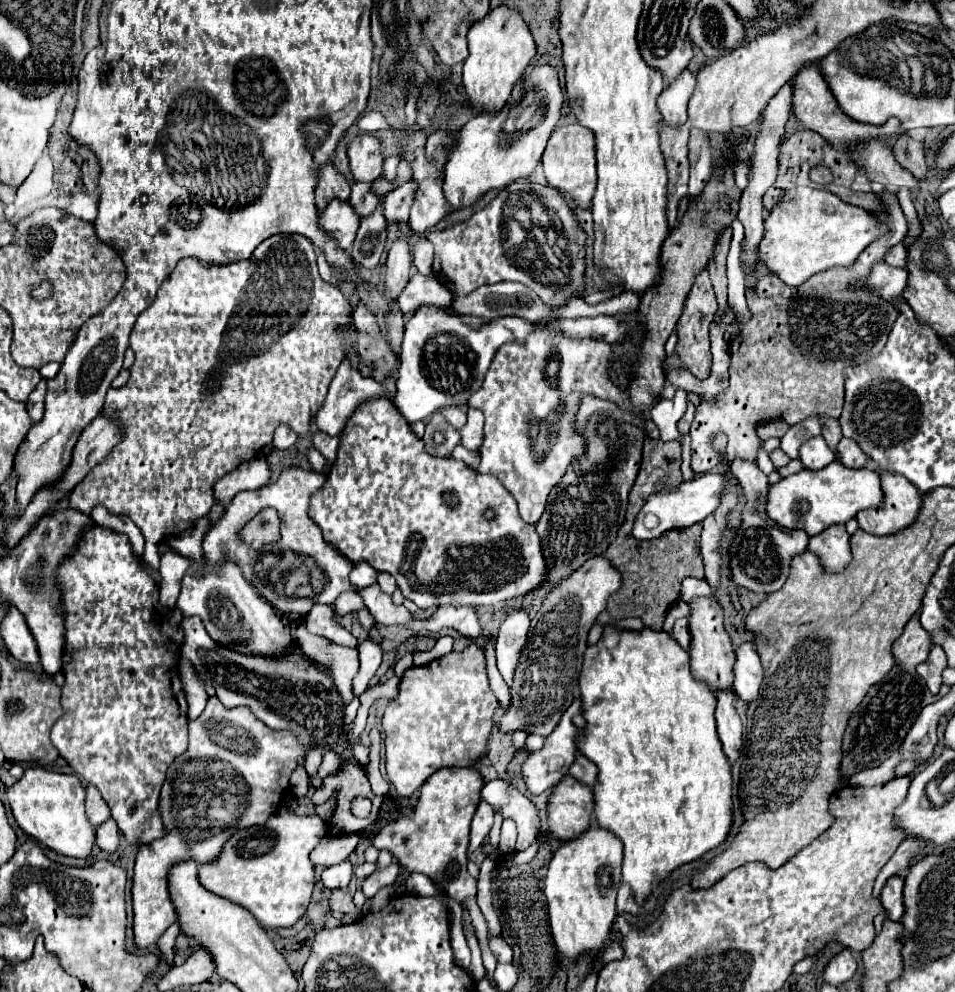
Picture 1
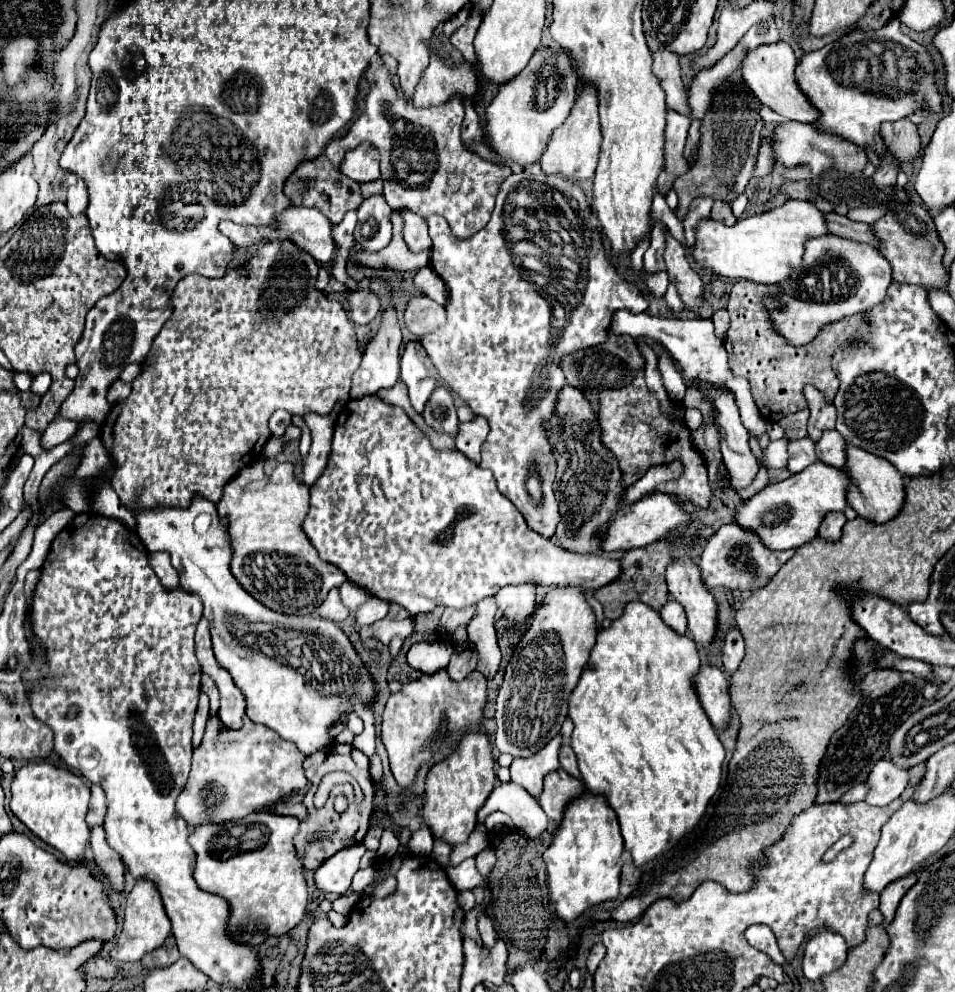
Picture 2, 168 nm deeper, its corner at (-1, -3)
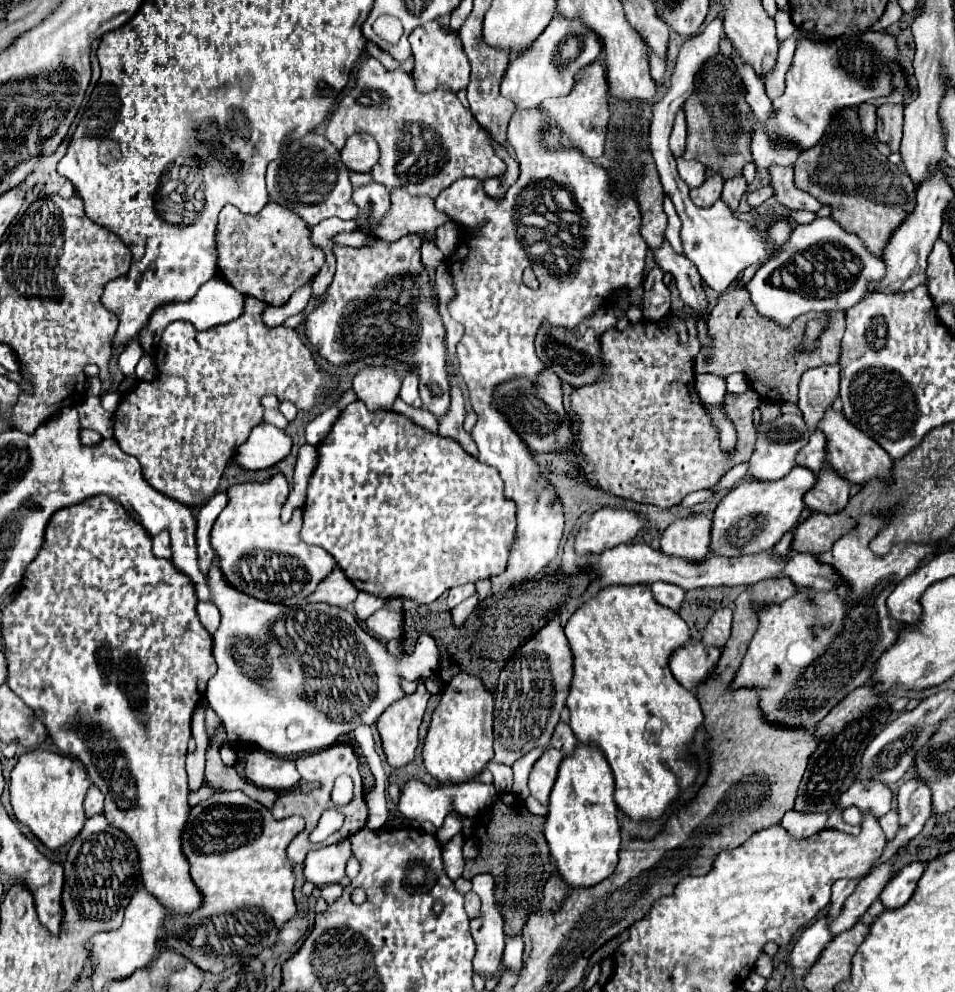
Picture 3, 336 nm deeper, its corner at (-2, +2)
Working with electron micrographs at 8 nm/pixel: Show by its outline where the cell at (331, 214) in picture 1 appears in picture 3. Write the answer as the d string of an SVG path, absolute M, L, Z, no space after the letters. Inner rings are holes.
M269 202L255 216L241 214L235 206L227 204L219 214L217 252L219 272L233 288L241 294L253 294L273 306L283 306L325 262L325 252L311 242L309 224L301 220L299 214L275 202Z

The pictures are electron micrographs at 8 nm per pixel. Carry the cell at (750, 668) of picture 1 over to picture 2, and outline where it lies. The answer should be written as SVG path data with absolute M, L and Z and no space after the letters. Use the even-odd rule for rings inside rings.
M730 629L724 637L724 647L722 647L722 663L728 675L732 675L738 669L742 657L744 657L744 639L738 629Z

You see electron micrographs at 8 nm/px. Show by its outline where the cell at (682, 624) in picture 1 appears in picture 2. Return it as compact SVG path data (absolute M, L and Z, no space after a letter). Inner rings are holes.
M668 599L664 603L664 607L660 609L660 617L664 623L668 623L676 633L684 635L688 625L686 625L686 613L684 613L684 607L676 601L676 599Z

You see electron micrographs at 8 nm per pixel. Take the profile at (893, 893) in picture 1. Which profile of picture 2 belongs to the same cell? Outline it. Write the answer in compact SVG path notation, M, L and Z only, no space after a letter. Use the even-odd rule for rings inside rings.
M910 873L900 881L890 883L882 893L880 893L880 913L884 915L884 921L890 923L894 919L894 913L902 901L902 897L906 895L906 891L916 883L916 875Z

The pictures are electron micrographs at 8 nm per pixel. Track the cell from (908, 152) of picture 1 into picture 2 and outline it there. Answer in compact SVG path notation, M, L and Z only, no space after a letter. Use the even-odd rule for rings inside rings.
M898 119L896 123L882 123L882 137L890 151L902 163L912 163L920 151L918 129L910 119Z

